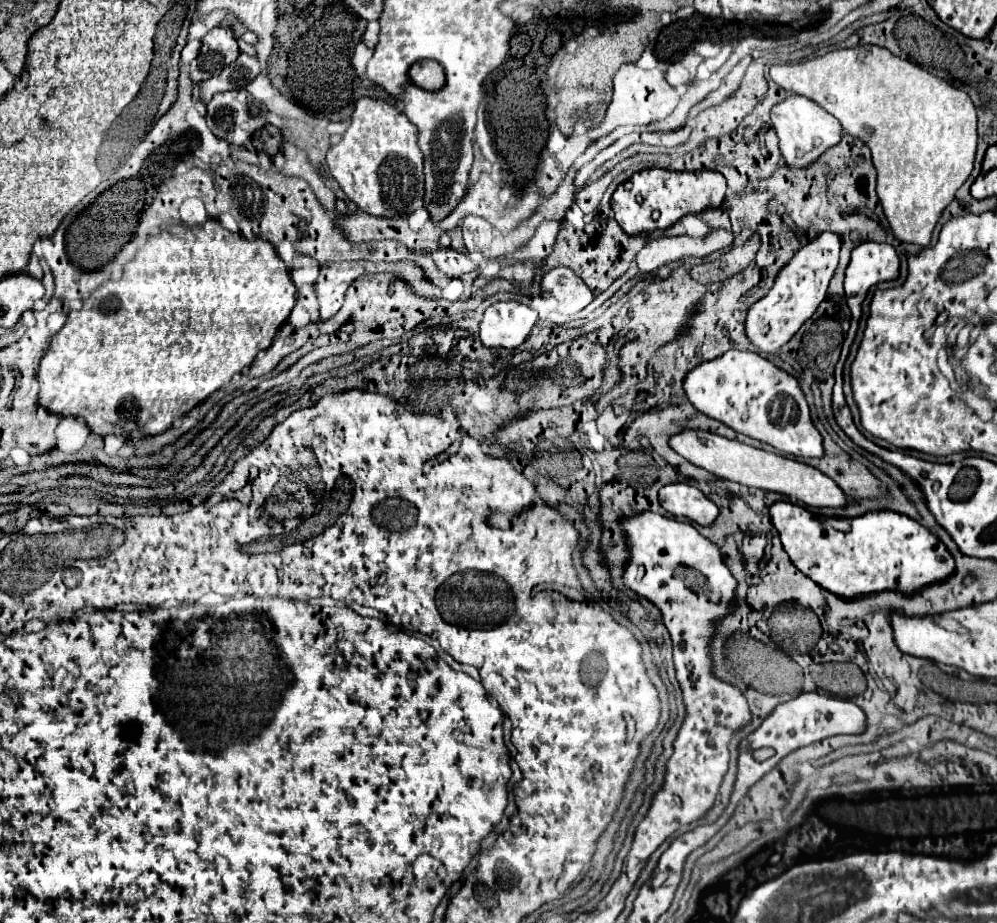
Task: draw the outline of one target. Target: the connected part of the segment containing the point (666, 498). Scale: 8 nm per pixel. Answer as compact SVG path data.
M672 483L660 489L660 505L676 517L688 517L700 525L712 525L718 517L718 507L696 487Z

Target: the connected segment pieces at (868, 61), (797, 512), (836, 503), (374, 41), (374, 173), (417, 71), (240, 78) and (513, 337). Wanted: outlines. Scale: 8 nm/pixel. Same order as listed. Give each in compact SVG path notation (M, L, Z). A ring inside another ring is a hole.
M858 45L858 47L852 47L852 49L836 49L836 51L830 51L826 53L824 57L814 57L814 59L808 59L804 63L796 63L796 65L774 65L770 67L770 77L772 81L776 81L782 89L786 91L792 91L796 95L804 95L808 99L814 99L822 109L826 109L828 113L832 113L840 123L842 123L842 129L852 135L852 137L858 137L862 139L870 151L872 151L872 163L878 171L878 183L876 183L876 193L880 197L880 203L882 203L882 209L884 209L884 215L892 227L892 233L898 241L904 241L904 243L914 243L914 245L928 245L930 239L932 239L932 231L940 219L940 213L946 209L946 205L954 199L954 193L962 187L962 183L968 179L968 175L972 173L972 167L974 167L974 155L976 155L976 141L978 141L978 135L976 135L976 109L974 109L974 103L970 99L970 95L966 91L958 91L956 85L952 85L950 81L946 79L940 79L932 73L928 73L926 69L922 69L920 65L912 63L912 61L906 61L906 59L900 59L896 55L892 55L888 49L884 47L878 47L878 45ZM862 51L868 51L866 57L860 61L858 55ZM864 127L870 127L872 129L872 135L866 135L864 133Z
M788 501L774 503L770 517L792 563L820 587L846 601L882 591L918 593L918 589L934 585L934 581L946 581L954 573L956 563L946 545L928 527L902 513L866 513L850 519L846 533L836 531L828 521Z
M686 429L670 439L670 447L680 453L684 459L690 463L710 471L716 477L724 477L748 487L758 487L766 491L774 491L792 499L798 499L798 503L804 503L808 507L846 507L848 497L846 493L822 471L818 471L812 465L800 463L796 459L778 455L778 453L768 453L738 441L730 441L726 437L720 437L710 431L700 431L700 429Z
M378 21L368 23L368 27L366 27L366 31L364 31L364 37L362 37L364 45L370 47L370 49L374 49L374 47L378 45L378 33L380 33L380 25L378 25Z
M358 99L350 127L342 141L328 151L328 169L346 197L362 211L400 219L422 207L424 173L422 151L416 145L416 127L390 103L382 99Z
M418 61L410 69L410 79L426 89L426 91L438 91L444 85L444 69L436 61Z
M242 53L234 63L226 65L218 75L212 75L206 81L198 83L198 93L202 103L210 103L212 95L232 89L244 89L260 73L260 65L254 57Z
M498 301L484 311L480 341L486 347L514 349L524 343L536 325L538 313L518 301Z

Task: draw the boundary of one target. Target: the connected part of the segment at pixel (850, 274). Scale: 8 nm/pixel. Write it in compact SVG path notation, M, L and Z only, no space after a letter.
M868 241L852 251L852 259L846 269L846 281L844 281L848 307L852 311L852 331L848 333L848 339L854 339L862 315L862 303L868 295L868 289L876 283L894 281L898 279L898 275L900 275L900 259L892 245Z

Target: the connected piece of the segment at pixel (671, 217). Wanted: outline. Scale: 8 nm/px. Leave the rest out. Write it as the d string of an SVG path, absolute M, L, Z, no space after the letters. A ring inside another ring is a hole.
M644 169L632 175L632 189L624 189L622 185L612 195L612 211L614 219L622 229L630 235L650 233L656 229L668 229L684 215L702 213L706 209L716 209L724 201L726 179L716 171L696 171L696 173L680 173L666 169ZM652 211L660 211L658 221L652 219Z

